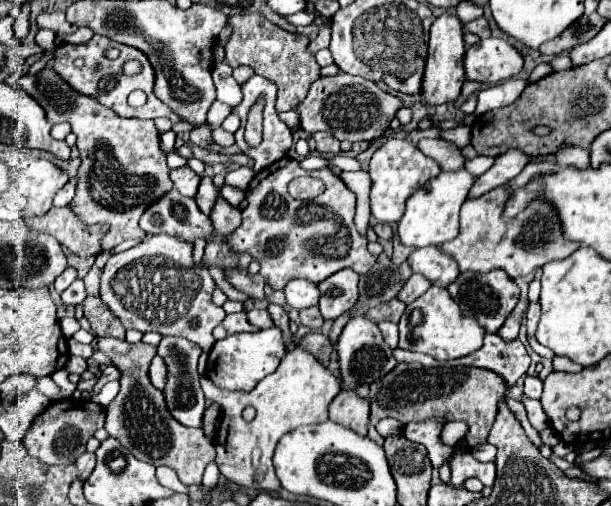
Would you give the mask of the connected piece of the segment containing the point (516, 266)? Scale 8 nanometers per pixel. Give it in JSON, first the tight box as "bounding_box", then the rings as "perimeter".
{"bounding_box":[440,186,580,278],"perimeter":[[[500,186],[484,196],[468,198],[462,204],[460,234],[440,246],[442,252],[450,254],[458,262],[460,272],[490,272],[494,268],[502,268],[510,278],[518,278],[534,272],[536,268],[542,268],[546,262],[564,260],[580,248],[580,244],[564,240],[556,208],[552,208],[552,204],[546,204],[546,200],[534,200],[532,204],[528,204],[528,208],[524,208],[524,212],[520,212],[520,216],[516,216],[516,220],[504,220],[502,214],[508,196],[510,188]]]}

